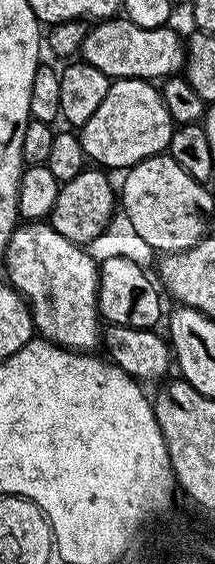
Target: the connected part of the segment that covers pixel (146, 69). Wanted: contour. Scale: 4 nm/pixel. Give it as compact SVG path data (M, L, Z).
M116 16L99 20L88 29L83 49L82 61L93 64L109 79L145 78L162 80L178 75L185 66L185 42L170 25L161 28L137 28L126 16Z

